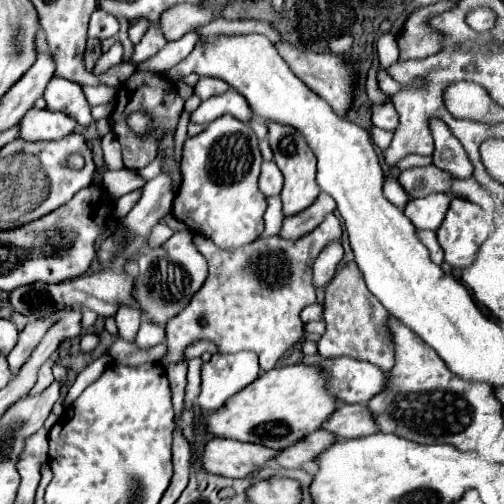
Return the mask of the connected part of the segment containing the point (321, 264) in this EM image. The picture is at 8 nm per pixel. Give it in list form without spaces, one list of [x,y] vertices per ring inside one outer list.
[[[334,240],[332,244],[328,244],[320,252],[320,256],[316,258],[316,264],[314,264],[314,284],[316,284],[316,288],[320,288],[320,286],[324,286],[332,280],[332,276],[336,274],[342,258],[344,258],[344,248],[342,248],[340,240]]]

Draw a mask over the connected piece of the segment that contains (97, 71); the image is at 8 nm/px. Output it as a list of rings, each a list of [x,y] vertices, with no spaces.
[[[110,46],[110,50],[104,52],[104,54],[100,54],[100,58],[96,60],[96,64],[92,68],[92,74],[94,76],[104,74],[108,68],[120,64],[120,60],[122,60],[122,46]]]

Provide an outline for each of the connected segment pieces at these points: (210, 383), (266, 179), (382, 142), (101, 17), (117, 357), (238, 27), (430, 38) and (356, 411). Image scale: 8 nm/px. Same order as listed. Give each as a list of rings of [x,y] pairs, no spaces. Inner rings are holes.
[[[254,352],[214,354],[202,364],[202,392],[198,404],[204,412],[218,410],[224,402],[258,378],[260,366]]]
[[[264,162],[262,164],[262,174],[260,174],[260,190],[266,198],[278,196],[280,188],[284,186],[284,178],[282,172],[278,170],[278,166],[274,162]]]
[[[372,126],[372,128],[370,128],[370,136],[372,136],[372,142],[374,142],[374,144],[376,144],[380,150],[384,150],[384,148],[388,148],[388,144],[392,142],[392,136],[394,136],[394,132],[380,130],[380,128]]]
[[[94,10],[92,18],[90,18],[90,28],[88,28],[90,38],[106,40],[110,36],[116,36],[118,30],[120,30],[120,24],[118,24],[116,16],[112,16],[104,10]]]
[[[118,338],[109,349],[114,363],[139,366],[146,362],[157,362],[166,354],[166,343],[160,343],[148,350],[140,350],[135,344]]]
[[[212,20],[210,24],[204,24],[200,28],[196,28],[198,34],[202,36],[212,36],[212,34],[250,34],[250,32],[258,32],[258,34],[266,34],[272,42],[280,40],[280,34],[264,22],[256,22],[256,20]]]
[[[452,2],[430,4],[424,8],[418,8],[408,18],[408,22],[402,26],[402,30],[396,36],[398,46],[400,46],[400,60],[424,58],[424,56],[432,56],[438,50],[442,50],[442,35],[428,26],[428,20],[452,6],[454,6]]]
[[[340,404],[338,410],[332,412],[332,416],[320,428],[326,432],[334,432],[338,440],[340,438],[362,438],[362,436],[378,432],[374,418],[370,416],[364,404]]]

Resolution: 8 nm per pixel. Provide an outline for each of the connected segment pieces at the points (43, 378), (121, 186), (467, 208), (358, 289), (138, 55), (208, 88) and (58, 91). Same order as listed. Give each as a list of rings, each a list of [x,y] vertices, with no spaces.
[[[48,358],[48,360],[40,366],[40,370],[38,370],[38,378],[36,378],[38,382],[34,384],[34,386],[38,386],[38,388],[32,388],[32,392],[34,392],[34,394],[36,394],[38,390],[42,392],[42,390],[50,384],[50,380],[54,380],[54,378],[52,378],[52,364],[54,364],[54,360],[52,360],[52,358]]]
[[[120,168],[120,170],[106,170],[106,174],[102,172],[102,186],[106,188],[106,192],[112,198],[120,198],[128,192],[134,192],[138,188],[144,188],[146,180],[128,168]]]
[[[454,198],[436,236],[444,250],[444,260],[452,268],[466,268],[484,242],[482,208],[468,200]]]
[[[356,262],[346,264],[336,274],[336,278],[326,286],[326,298],[324,298],[326,332],[318,340],[318,354],[322,358],[348,356],[356,360],[366,360],[378,366],[382,372],[390,372],[390,368],[394,366],[394,348],[386,328],[388,316],[390,316],[388,310],[366,288]]]
[[[150,24],[150,30],[144,34],[137,45],[134,45],[134,52],[128,62],[136,66],[148,60],[150,56],[154,56],[164,44],[166,44],[166,38],[160,32],[160,28],[156,28],[154,24]]]
[[[200,78],[200,82],[194,86],[194,94],[198,94],[202,100],[222,94],[228,90],[228,84],[220,78]]]
[[[52,78],[44,92],[44,100],[48,104],[48,110],[64,112],[66,116],[72,116],[78,122],[78,126],[88,126],[92,122],[90,104],[80,84],[76,82],[64,78]]]

